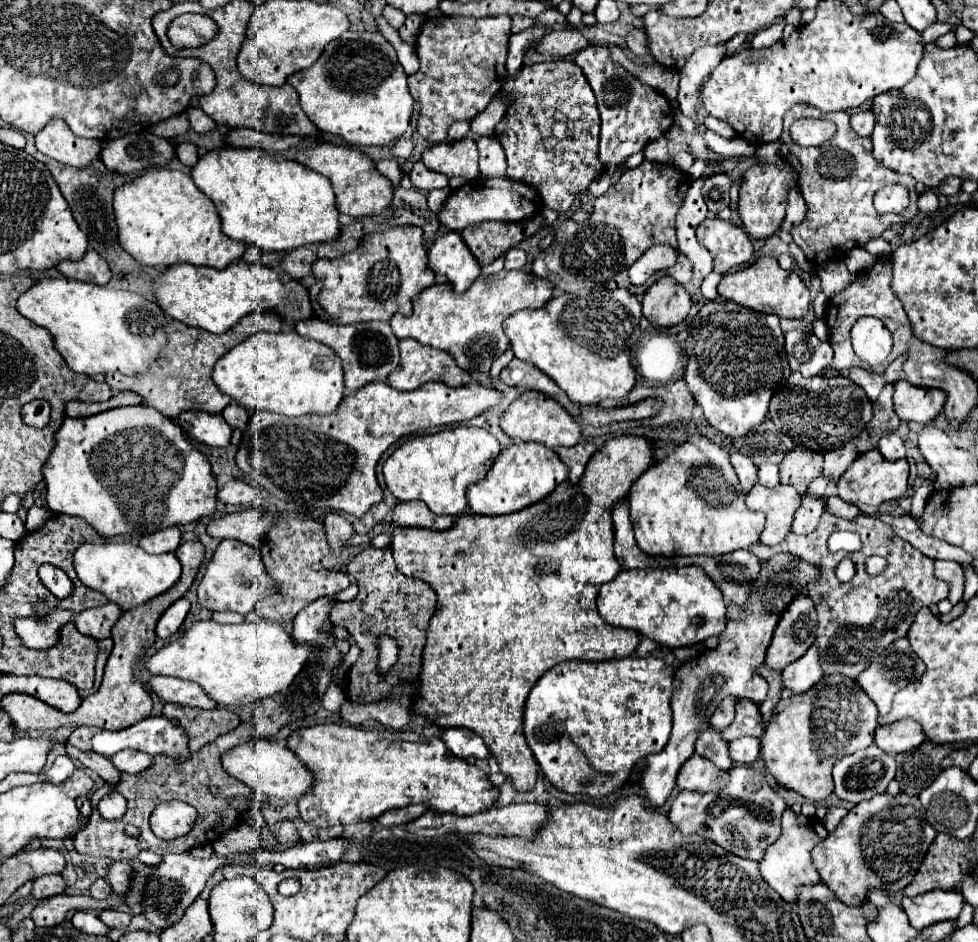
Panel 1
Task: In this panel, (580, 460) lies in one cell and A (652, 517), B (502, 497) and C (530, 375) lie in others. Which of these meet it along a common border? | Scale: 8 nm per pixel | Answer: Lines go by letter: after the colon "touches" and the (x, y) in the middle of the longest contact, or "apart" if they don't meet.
A: apart
B: touches (563, 462)
C: apart

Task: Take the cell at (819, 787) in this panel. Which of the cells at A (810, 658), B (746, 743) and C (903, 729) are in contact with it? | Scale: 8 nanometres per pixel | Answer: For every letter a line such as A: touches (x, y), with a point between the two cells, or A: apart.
A: touches (810, 687)
B: touches (760, 748)
C: touches (874, 733)

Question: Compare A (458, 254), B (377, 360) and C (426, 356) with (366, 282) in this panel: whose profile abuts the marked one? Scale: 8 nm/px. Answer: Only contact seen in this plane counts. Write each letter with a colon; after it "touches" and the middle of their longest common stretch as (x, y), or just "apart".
A: touches (433, 270)
B: touches (348, 323)
C: apart

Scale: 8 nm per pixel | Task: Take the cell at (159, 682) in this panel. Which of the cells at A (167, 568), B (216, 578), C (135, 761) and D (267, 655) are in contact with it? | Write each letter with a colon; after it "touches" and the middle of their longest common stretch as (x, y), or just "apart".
A: apart
B: apart
C: apart
D: touches (190, 681)

